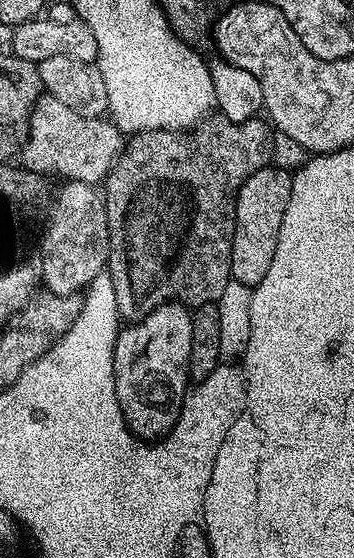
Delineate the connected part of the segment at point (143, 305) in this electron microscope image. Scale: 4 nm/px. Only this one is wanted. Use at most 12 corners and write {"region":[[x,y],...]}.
{"region":[[260,117],[144,130],[103,183],[126,323],[217,303]]}

